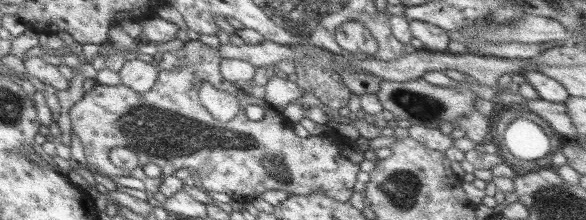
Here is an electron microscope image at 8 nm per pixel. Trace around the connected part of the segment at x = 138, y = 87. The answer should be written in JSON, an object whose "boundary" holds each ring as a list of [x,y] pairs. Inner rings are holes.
{"boundary":[[[140,59],[134,61],[126,61],[119,71],[120,84],[128,87],[136,93],[144,93],[150,91],[154,87],[155,82],[158,80],[159,68],[156,64],[146,63]]]}

